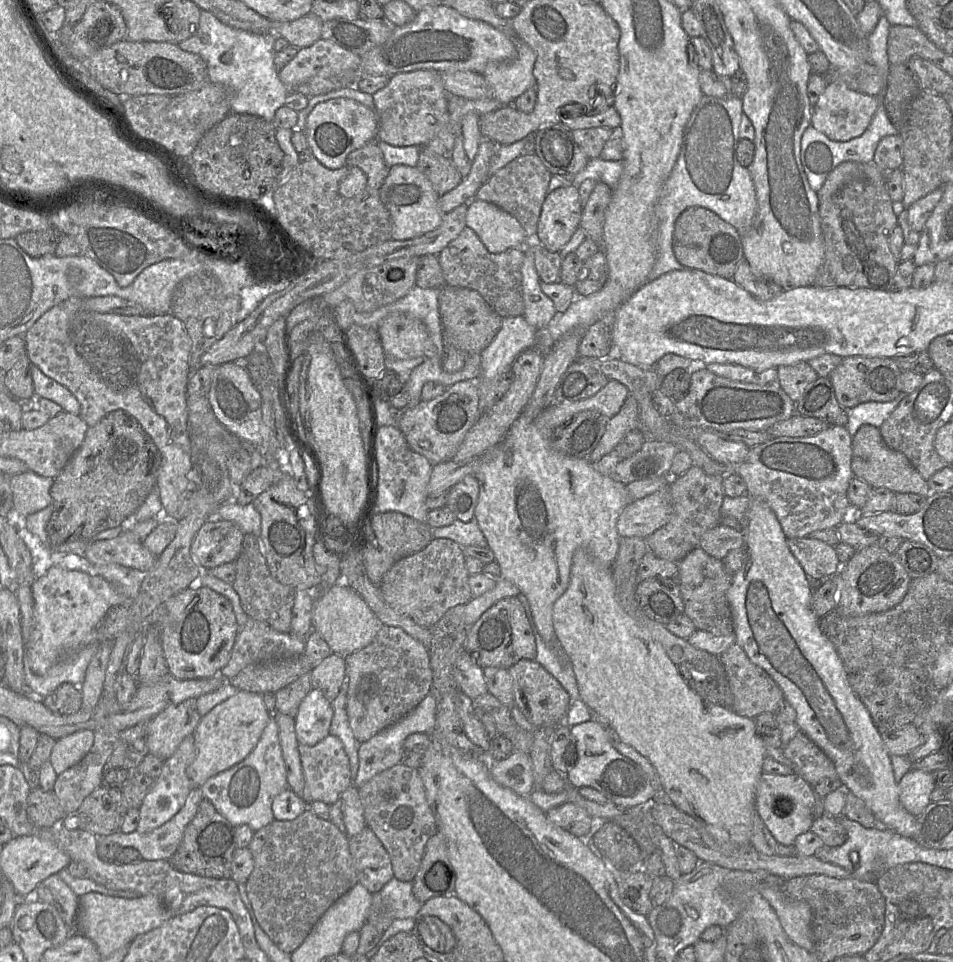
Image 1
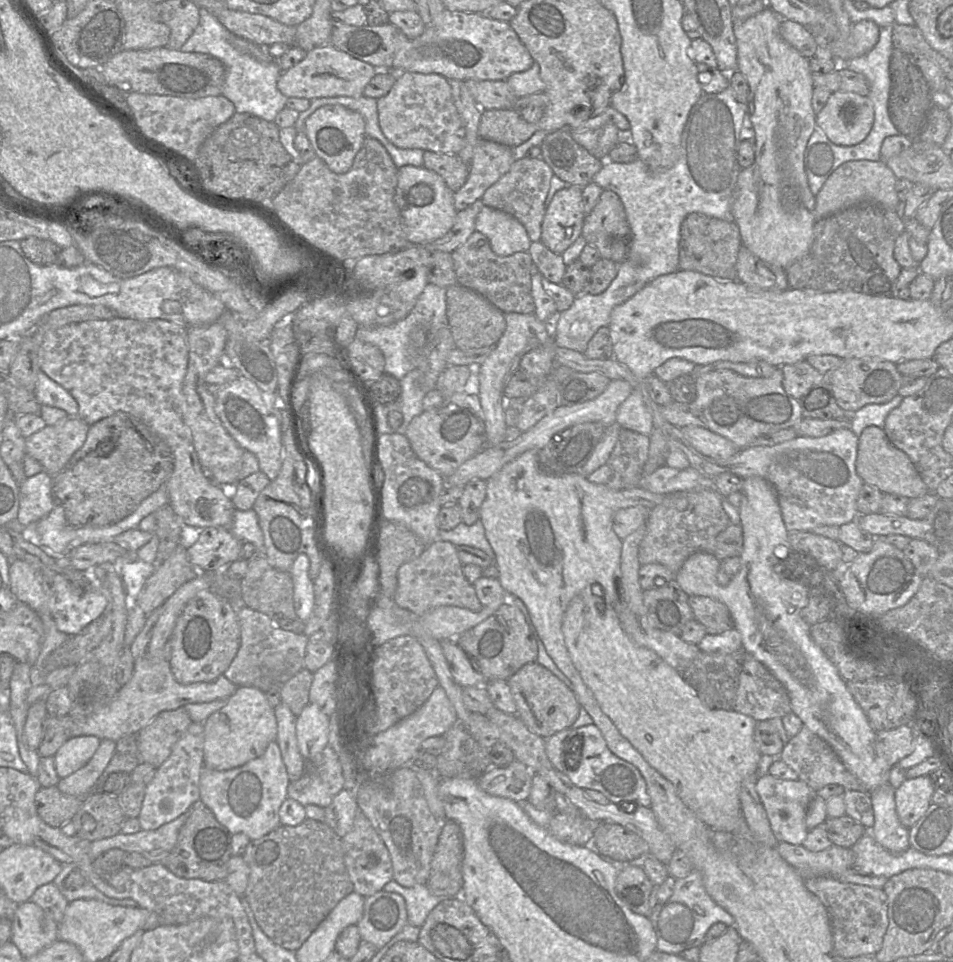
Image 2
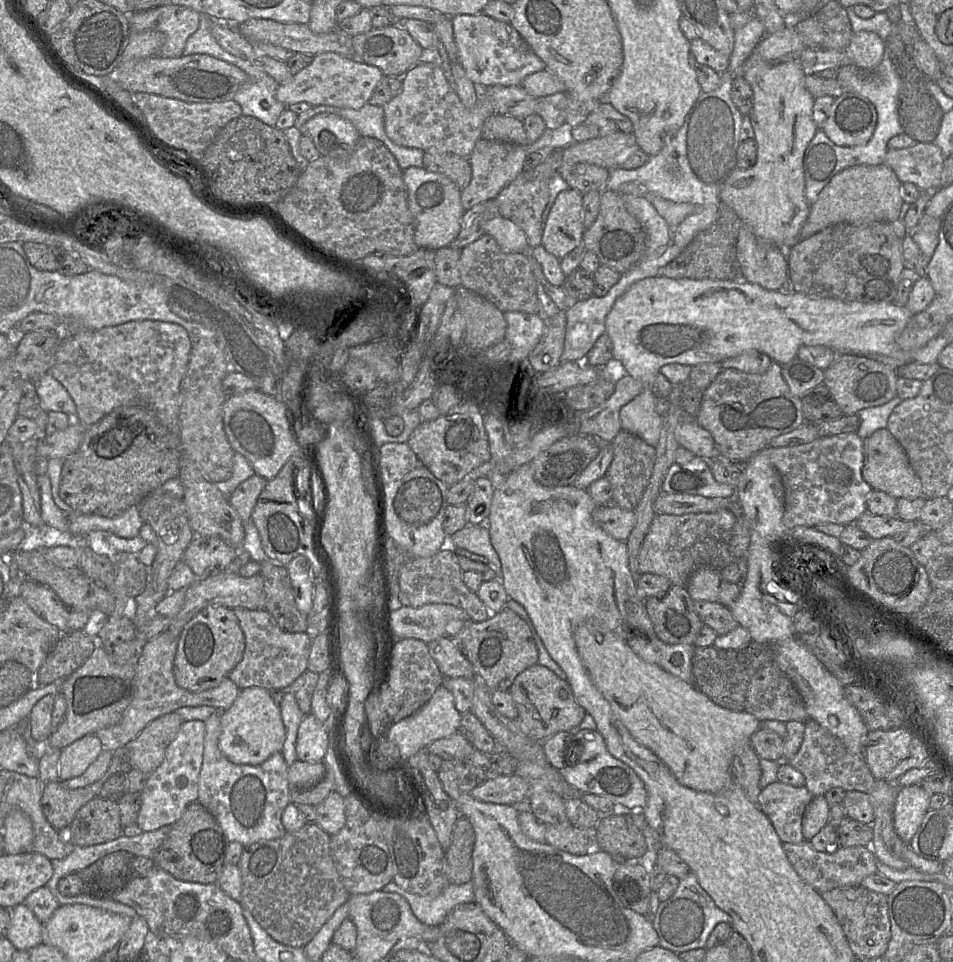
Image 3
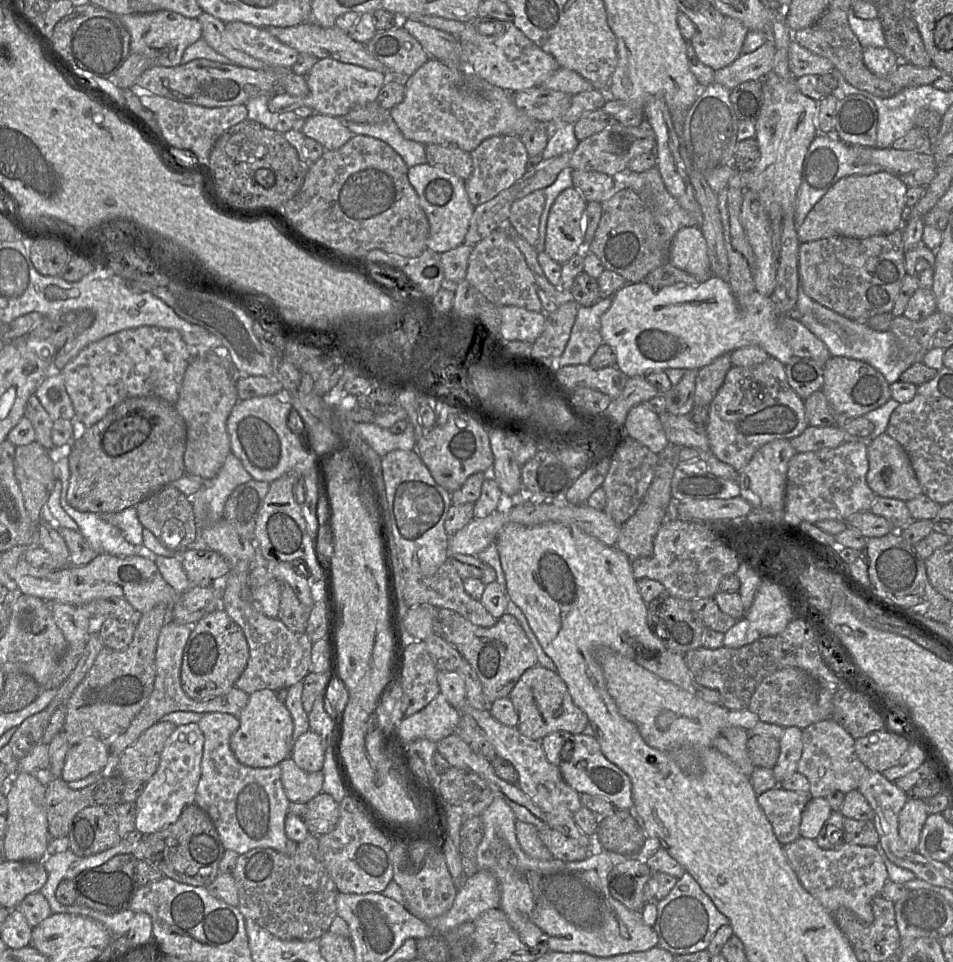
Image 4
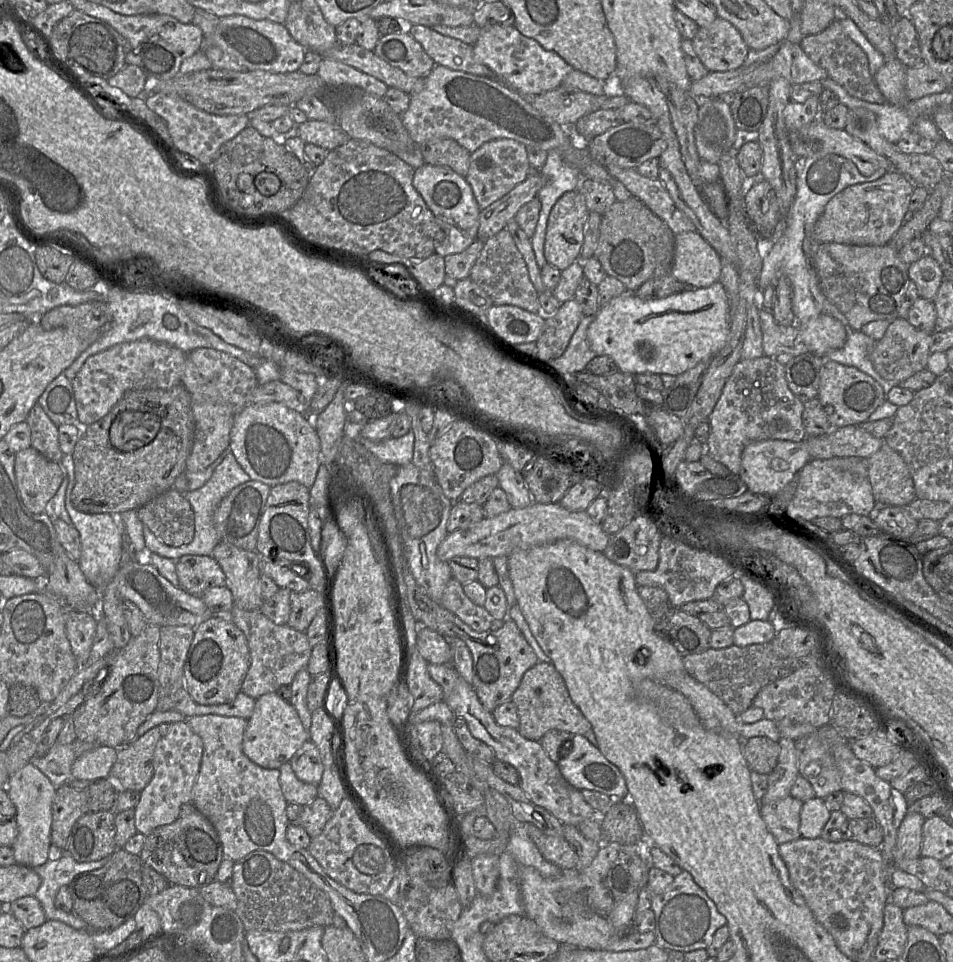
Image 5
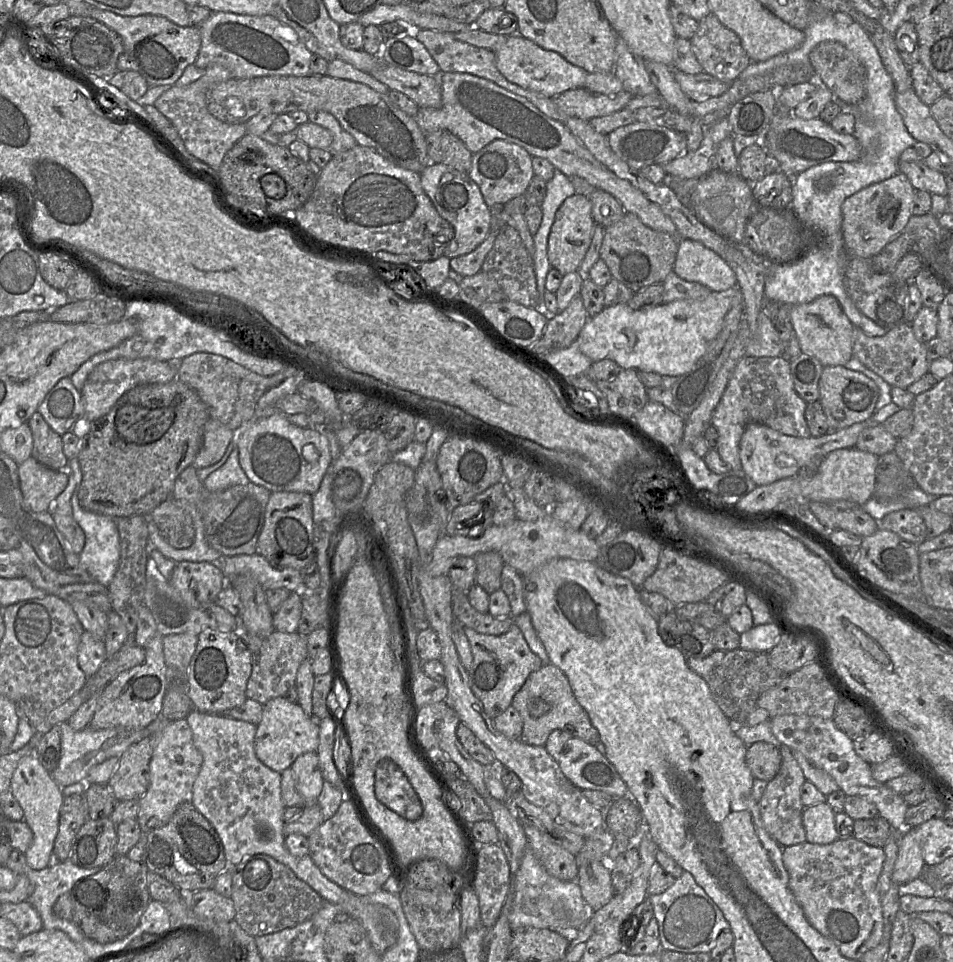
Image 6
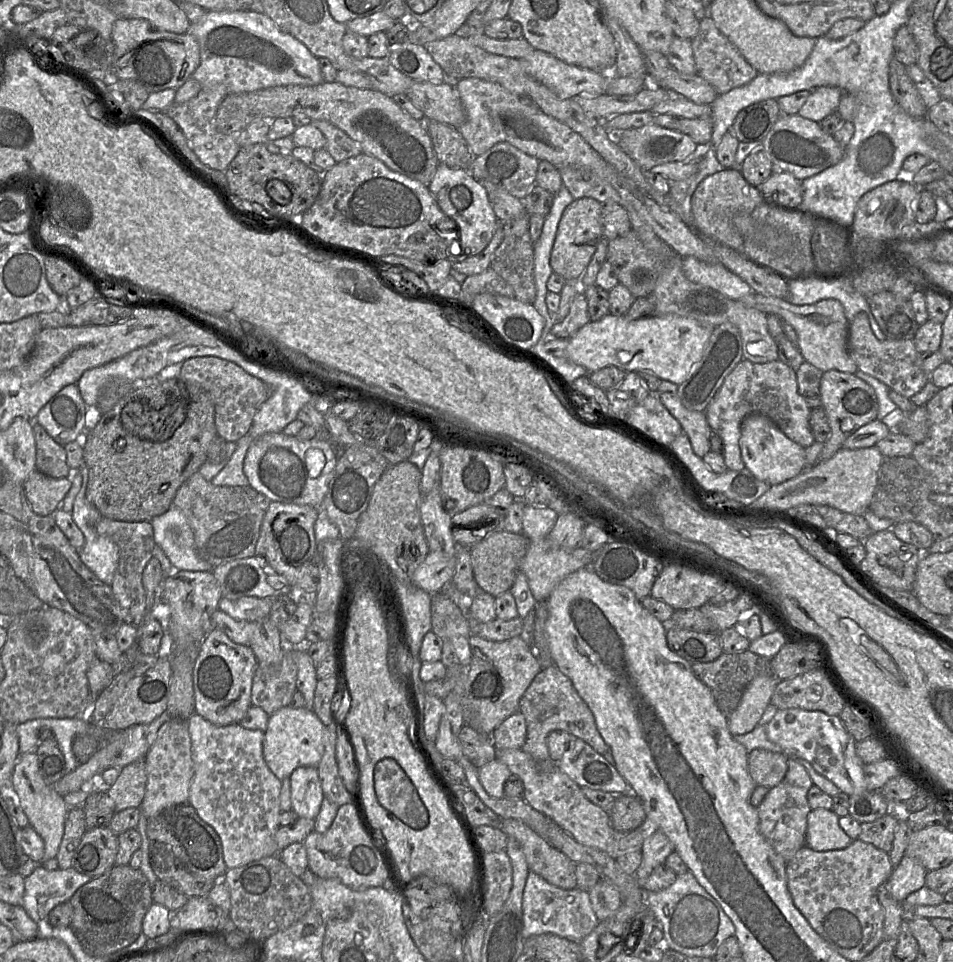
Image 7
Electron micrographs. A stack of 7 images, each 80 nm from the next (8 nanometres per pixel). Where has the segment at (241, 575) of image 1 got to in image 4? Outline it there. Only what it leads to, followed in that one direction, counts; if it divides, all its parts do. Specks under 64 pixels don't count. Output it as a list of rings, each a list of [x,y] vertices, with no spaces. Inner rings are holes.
[[[280,582],[278,619],[291,631],[305,633],[311,607],[304,606],[286,582]]]

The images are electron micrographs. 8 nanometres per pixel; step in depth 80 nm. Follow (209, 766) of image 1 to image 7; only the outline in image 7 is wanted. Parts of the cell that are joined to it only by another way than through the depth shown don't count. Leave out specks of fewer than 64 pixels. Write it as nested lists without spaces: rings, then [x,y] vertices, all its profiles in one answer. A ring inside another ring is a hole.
[[[290,705],[281,708],[269,716],[264,732],[263,756],[274,775],[283,780],[302,766],[318,766],[324,753],[324,731],[326,726],[307,708],[293,708]]]

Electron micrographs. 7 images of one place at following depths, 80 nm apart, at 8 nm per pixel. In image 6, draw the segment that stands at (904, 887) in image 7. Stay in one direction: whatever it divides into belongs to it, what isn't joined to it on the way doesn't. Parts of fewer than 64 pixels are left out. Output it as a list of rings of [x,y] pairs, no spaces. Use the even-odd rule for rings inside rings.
[[[905,828],[892,872],[892,880],[897,885],[912,881],[920,876],[924,865],[922,849],[916,839],[916,829]]]

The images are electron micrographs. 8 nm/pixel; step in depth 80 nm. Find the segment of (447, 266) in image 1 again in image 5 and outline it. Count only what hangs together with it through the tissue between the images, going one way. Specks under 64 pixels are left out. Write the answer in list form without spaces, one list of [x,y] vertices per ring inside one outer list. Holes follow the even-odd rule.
[[[506,228],[485,241],[469,278],[481,287],[496,305],[513,305],[529,312],[543,313],[539,293],[531,281],[524,258]]]

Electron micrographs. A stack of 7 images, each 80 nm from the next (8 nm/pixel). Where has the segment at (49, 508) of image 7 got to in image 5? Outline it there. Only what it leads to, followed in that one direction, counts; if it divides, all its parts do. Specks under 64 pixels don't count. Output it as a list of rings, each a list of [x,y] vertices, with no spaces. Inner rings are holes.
[[[30,446],[15,454],[15,476],[26,507],[34,514],[45,512],[64,479],[64,469]]]

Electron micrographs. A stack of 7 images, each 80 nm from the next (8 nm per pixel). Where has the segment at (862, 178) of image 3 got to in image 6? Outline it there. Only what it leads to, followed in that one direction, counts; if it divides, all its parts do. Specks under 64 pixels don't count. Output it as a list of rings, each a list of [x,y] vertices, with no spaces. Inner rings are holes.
[[[902,173],[871,184],[848,197],[842,204],[842,235],[849,256],[871,259],[901,234],[912,216],[915,188]]]

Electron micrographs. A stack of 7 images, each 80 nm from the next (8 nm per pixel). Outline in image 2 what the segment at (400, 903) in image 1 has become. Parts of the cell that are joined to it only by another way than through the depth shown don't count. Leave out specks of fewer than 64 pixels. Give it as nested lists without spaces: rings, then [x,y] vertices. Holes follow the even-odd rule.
[[[394,879],[383,887],[385,892],[394,892],[401,895],[406,903],[408,923],[421,927],[432,909],[446,897],[435,896],[425,885],[416,884],[412,887],[399,885]]]

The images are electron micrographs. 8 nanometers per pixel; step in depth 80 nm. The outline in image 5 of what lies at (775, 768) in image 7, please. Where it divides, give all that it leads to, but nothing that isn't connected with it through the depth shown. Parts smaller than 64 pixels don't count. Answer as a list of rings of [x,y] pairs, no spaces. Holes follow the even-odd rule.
[[[765,736],[743,741],[743,756],[751,771],[769,775],[778,763],[780,745]]]

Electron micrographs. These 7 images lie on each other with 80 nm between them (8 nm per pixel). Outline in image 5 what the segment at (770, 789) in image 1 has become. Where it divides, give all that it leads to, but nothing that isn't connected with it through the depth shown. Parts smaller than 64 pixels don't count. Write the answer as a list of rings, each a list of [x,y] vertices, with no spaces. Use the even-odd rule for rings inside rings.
[[[792,795],[771,804],[760,805],[761,816],[778,844],[801,837],[800,813],[803,802]]]

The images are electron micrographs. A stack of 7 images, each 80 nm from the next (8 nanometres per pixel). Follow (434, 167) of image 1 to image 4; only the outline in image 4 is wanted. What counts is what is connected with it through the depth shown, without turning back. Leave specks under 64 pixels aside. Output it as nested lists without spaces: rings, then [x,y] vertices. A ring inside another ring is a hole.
[[[427,144],[425,154],[428,164],[444,167],[463,181],[467,181],[473,172],[471,154],[454,144]]]

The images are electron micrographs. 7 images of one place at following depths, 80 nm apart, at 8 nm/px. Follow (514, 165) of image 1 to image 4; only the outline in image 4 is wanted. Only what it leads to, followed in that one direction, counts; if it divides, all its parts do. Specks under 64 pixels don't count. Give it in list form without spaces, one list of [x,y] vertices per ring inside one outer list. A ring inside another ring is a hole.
[[[539,189],[516,200],[510,209],[510,225],[533,247],[538,242],[540,217],[545,206],[545,200],[545,190]]]

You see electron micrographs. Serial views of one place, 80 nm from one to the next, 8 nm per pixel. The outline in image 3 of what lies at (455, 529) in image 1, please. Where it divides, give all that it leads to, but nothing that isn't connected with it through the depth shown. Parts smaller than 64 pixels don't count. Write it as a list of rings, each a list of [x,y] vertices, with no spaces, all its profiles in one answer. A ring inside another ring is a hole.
[[[484,524],[478,525],[467,525],[463,529],[457,531],[456,533],[446,537],[446,546],[450,546],[451,550],[454,552],[456,548],[464,548],[472,553],[478,554],[488,559],[490,562],[490,568],[493,569],[497,575],[498,580],[502,583],[502,566],[500,558],[494,549],[489,535],[488,527]]]

